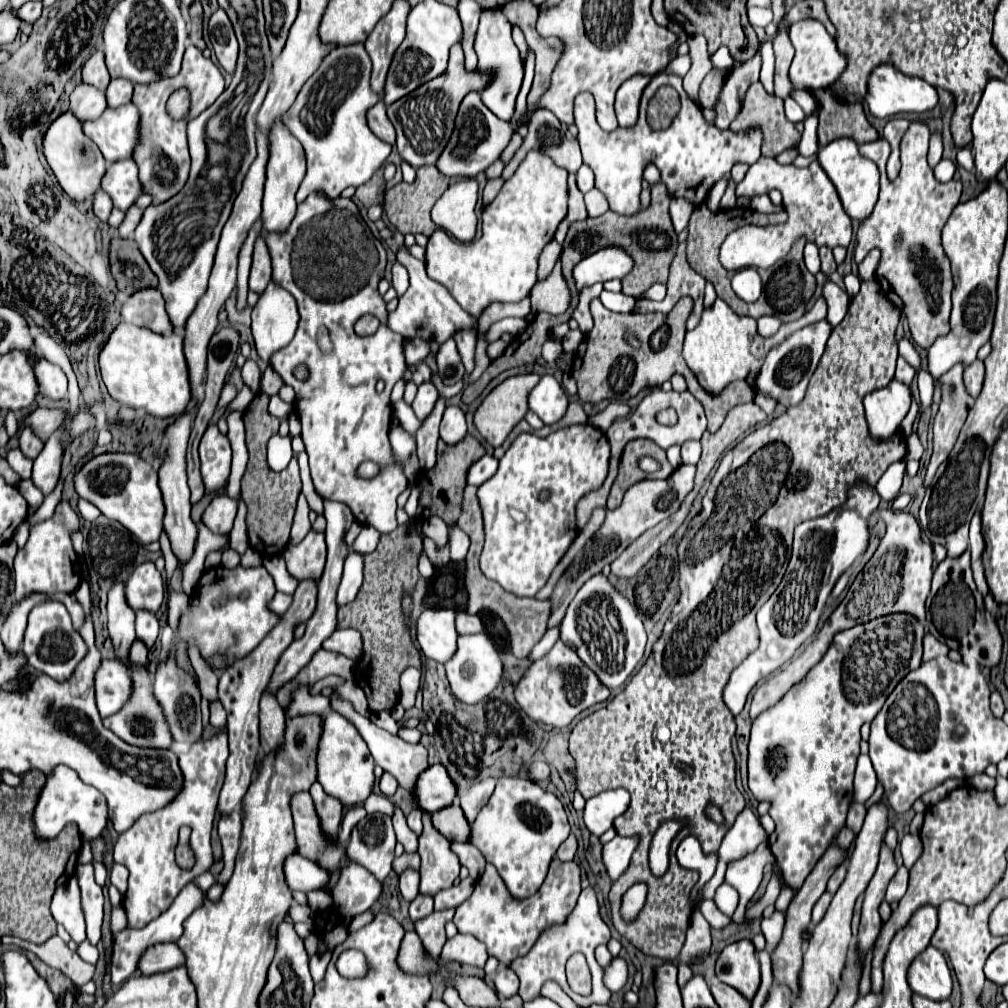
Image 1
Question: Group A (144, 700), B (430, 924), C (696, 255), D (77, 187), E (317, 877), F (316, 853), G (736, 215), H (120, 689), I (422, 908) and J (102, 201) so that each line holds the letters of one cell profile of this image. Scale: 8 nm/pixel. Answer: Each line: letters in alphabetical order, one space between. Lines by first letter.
A
B
C G
D
E
F
H
I
J

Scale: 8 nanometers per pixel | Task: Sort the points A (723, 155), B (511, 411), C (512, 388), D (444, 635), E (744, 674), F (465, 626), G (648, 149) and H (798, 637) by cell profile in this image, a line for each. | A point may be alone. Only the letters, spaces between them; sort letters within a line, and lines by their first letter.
A G
B C
D
E H
F

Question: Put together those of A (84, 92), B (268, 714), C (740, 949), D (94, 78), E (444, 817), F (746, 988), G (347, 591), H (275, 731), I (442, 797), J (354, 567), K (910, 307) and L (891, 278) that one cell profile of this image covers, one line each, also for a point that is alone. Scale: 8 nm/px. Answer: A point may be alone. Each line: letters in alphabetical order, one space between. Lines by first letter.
A
B H
C F
D
E
G J
I
K L

